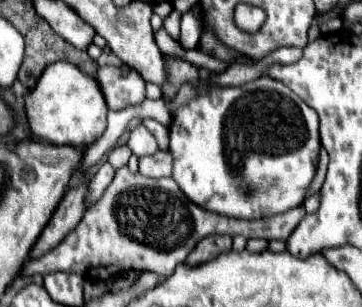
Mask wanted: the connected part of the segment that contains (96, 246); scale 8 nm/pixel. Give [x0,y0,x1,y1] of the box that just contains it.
[17,167,305,281]

